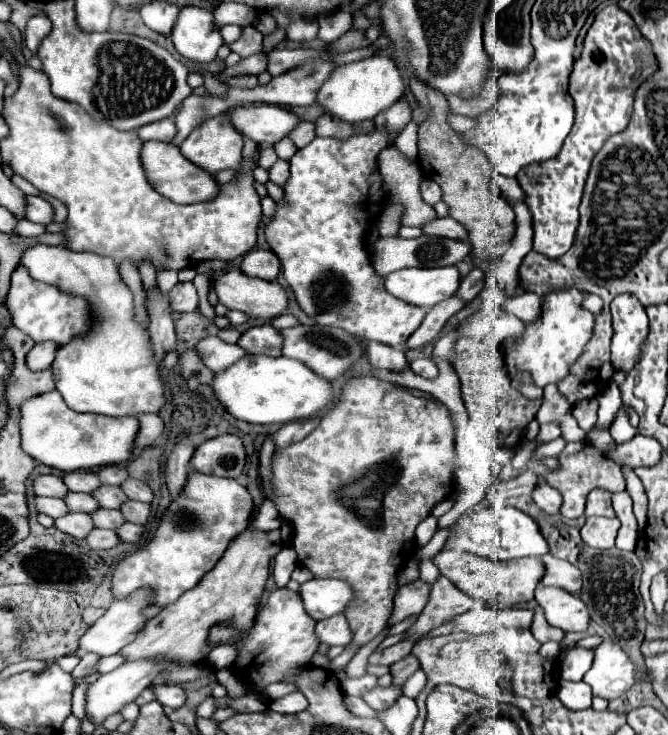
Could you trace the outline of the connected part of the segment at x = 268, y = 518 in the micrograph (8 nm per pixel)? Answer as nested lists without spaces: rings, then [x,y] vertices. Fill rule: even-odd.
[[[265,498],[261,508],[259,508],[259,514],[253,522],[253,528],[257,528],[257,530],[277,530],[279,526],[281,526],[281,516],[279,516],[275,504],[269,498]]]

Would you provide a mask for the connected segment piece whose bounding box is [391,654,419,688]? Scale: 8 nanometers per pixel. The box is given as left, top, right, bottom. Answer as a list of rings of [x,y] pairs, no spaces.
[[[407,656],[403,660],[399,660],[397,664],[391,666],[391,676],[393,676],[393,684],[397,684],[397,688],[403,688],[405,680],[419,670],[419,660],[415,660],[415,656]]]

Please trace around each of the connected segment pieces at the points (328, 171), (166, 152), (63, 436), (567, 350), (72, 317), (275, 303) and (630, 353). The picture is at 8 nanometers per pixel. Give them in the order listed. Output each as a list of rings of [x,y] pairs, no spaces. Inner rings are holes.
[[[375,128],[373,132],[369,134],[353,134],[351,138],[347,140],[337,140],[337,138],[315,138],[311,144],[307,144],[305,148],[297,150],[297,154],[289,160],[291,164],[291,174],[289,174],[289,180],[287,184],[283,186],[283,208],[277,208],[273,218],[265,224],[265,240],[267,244],[271,246],[271,250],[279,256],[281,260],[281,266],[283,266],[283,276],[287,280],[287,284],[291,286],[291,290],[295,292],[295,298],[299,302],[299,306],[305,310],[307,316],[315,318],[317,324],[321,326],[337,326],[337,328],[343,328],[347,332],[351,332],[353,336],[361,338],[361,340],[375,340],[375,342],[381,342],[381,344],[387,344],[387,346],[401,346],[421,324],[421,320],[425,318],[425,310],[421,306],[413,306],[413,304],[407,304],[395,296],[391,296],[387,290],[385,290],[385,278],[381,278],[371,260],[369,260],[369,254],[367,254],[367,248],[365,248],[365,234],[371,226],[371,218],[375,218],[375,214],[381,212],[383,208],[383,202],[385,199],[385,193],[383,190],[383,176],[379,172],[379,162],[377,162],[377,156],[383,148],[395,144],[395,140],[389,140],[389,132],[385,128]]]
[[[145,142],[141,158],[143,158],[145,172],[147,172],[147,178],[153,184],[153,188],[177,204],[207,202],[219,194],[219,184],[215,182],[215,178],[209,176],[209,172],[197,168],[195,164],[189,164],[189,160],[185,160],[185,156],[181,156],[177,146],[171,146],[165,142]]]
[[[53,390],[21,406],[21,444],[37,462],[61,472],[101,468],[127,462],[133,454],[133,442],[139,432],[137,418],[109,418],[99,414],[81,414],[71,410],[63,396]]]
[[[553,292],[549,296],[543,296],[543,314],[537,324],[531,324],[525,328],[525,336],[519,340],[519,344],[511,346],[505,352],[505,366],[507,372],[517,386],[515,374],[519,370],[525,370],[531,374],[533,382],[537,386],[547,386],[551,382],[559,382],[567,376],[569,368],[577,362],[577,356],[581,356],[583,344],[587,344],[591,330],[593,330],[593,314],[589,310],[581,308],[583,292]]]
[[[21,266],[11,274],[7,306],[13,316],[15,328],[29,334],[35,342],[53,340],[57,344],[67,344],[73,336],[85,332],[91,324],[91,312],[89,312],[89,304],[85,300],[67,296],[45,282],[33,280]]]
[[[229,270],[215,280],[215,292],[229,310],[245,312],[249,318],[273,320],[287,310],[287,292],[277,282],[251,278],[239,270]]]
[[[619,294],[611,302],[615,336],[611,342],[611,360],[617,370],[629,372],[641,356],[641,348],[649,334],[645,306],[633,294]]]

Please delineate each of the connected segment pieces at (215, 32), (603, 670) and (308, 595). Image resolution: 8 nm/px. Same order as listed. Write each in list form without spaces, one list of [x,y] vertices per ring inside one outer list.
[[[183,6],[171,32],[175,48],[189,60],[207,64],[223,46],[221,26],[215,24],[213,8]]]
[[[605,640],[595,648],[593,666],[583,676],[583,682],[593,688],[593,696],[613,700],[633,686],[635,668],[629,656],[625,656],[617,644]]]
[[[313,578],[301,584],[299,594],[303,598],[307,614],[315,620],[343,614],[355,598],[351,586],[345,580],[337,578],[323,578],[323,580]]]

